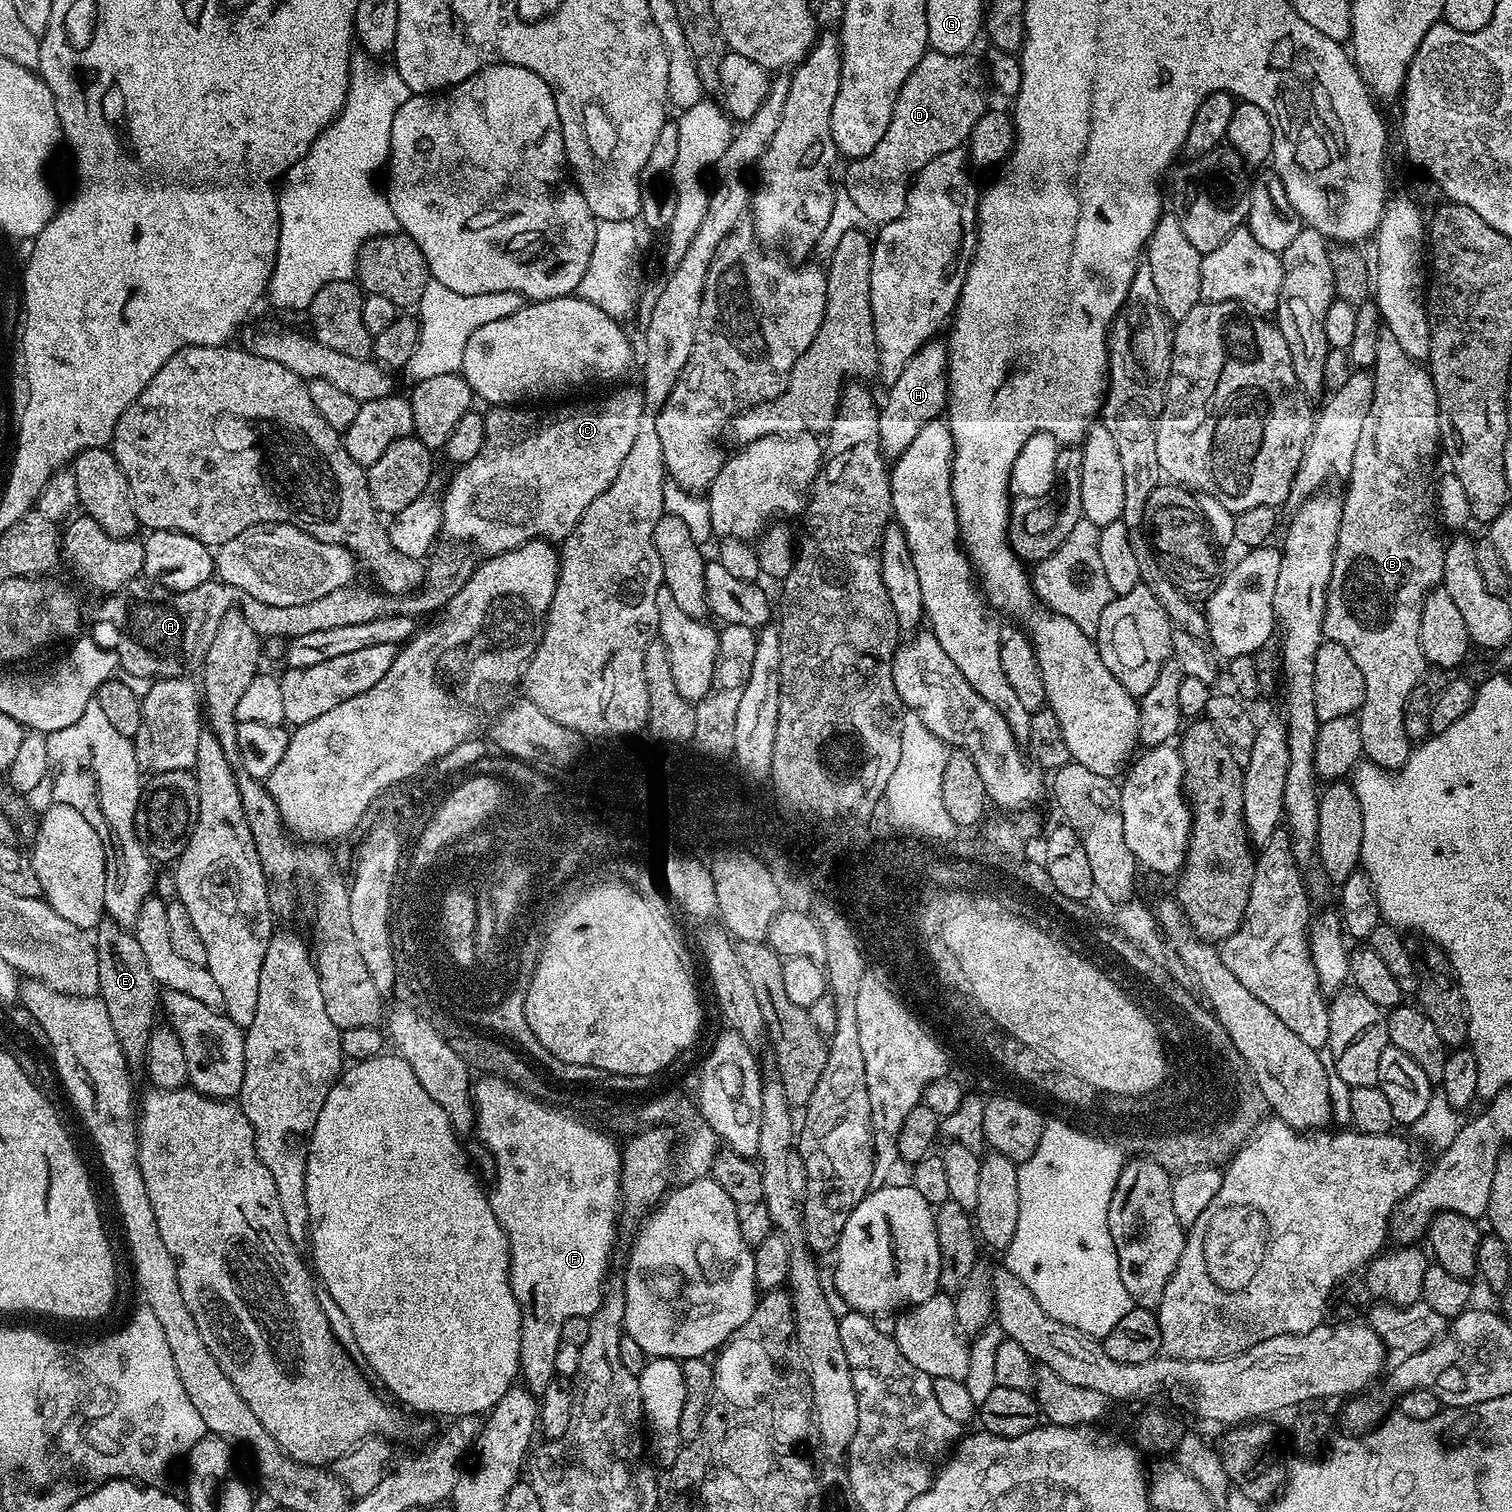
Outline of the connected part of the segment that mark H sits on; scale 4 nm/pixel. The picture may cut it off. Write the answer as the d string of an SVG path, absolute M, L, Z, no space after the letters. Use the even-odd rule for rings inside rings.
M926 343L917 350L914 358L906 362L906 370L902 370L887 389L888 401L879 405L878 438L885 457L901 456L926 421L937 419L945 411L948 402L948 349L943 343L936 343Z

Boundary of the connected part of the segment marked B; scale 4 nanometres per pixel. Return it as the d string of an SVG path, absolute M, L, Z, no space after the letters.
M1381 327L1378 334L1378 354L1376 361L1370 369L1374 382L1374 402L1370 402L1370 414L1366 414L1366 422L1362 426L1362 434L1358 434L1358 446L1354 450L1352 474L1347 477L1348 493L1342 496L1342 518L1338 530L1338 542L1334 550L1334 570L1330 570L1330 586L1326 594L1326 614L1324 615L1324 635L1327 639L1338 642L1338 646L1346 649L1346 654L1354 658L1358 670L1362 670L1362 682L1366 682L1364 701L1359 710L1360 729L1362 730L1362 746L1364 756L1372 759L1371 763L1378 768L1398 770L1408 760L1410 741L1404 725L1404 711L1406 698L1410 698L1410 690L1418 686L1418 682L1426 671L1426 661L1422 654L1422 646L1418 642L1418 626L1422 618L1422 606L1426 602L1429 592L1437 587L1444 578L1444 550L1445 537L1440 537L1441 529L1438 527L1438 509L1436 507L1436 486L1438 471L1436 472L1436 455L1442 452L1440 443L1440 403L1436 397L1436 387L1431 375L1423 363L1417 362L1402 350L1398 338L1390 334L1390 330Z

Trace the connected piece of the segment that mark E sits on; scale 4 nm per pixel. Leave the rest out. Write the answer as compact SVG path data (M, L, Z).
M105 918L96 925L94 939L98 954L98 998L106 1006L106 1014L110 1014L110 1026L114 1026L118 1046L126 1058L129 1069L143 1069L146 1046L157 1023L156 979L150 974L150 966L142 954L142 946L138 946L138 938L133 929L123 928L118 922Z

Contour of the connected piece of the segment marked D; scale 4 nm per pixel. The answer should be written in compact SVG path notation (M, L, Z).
M925 52L894 102L894 114L890 126L886 126L886 134L882 134L882 142L878 142L870 154L855 157L849 163L852 165L844 172L842 188L850 194L850 202L858 206L867 223L869 220L873 226L879 226L899 218L906 206L910 181L916 173L930 158L961 147L974 122L978 122L989 107L990 92L984 89L986 72L972 56Z

